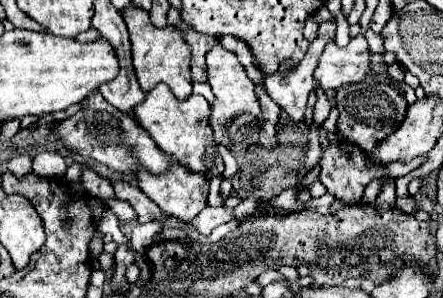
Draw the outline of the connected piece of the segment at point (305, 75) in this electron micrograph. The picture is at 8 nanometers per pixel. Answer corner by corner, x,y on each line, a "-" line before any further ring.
335,16
323,24
319,24
319,36
311,42
305,58
295,66
293,72
285,74
269,74
265,76
267,94
289,114
291,120
301,122
307,106
307,98
313,84
313,68
317,66
317,56
321,56
321,48
325,48
325,40
335,40
337,20

